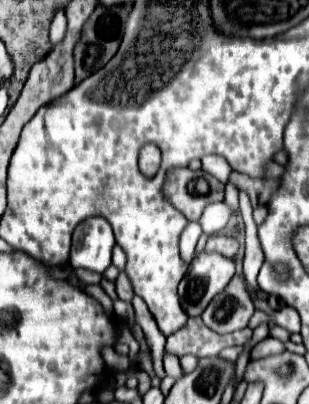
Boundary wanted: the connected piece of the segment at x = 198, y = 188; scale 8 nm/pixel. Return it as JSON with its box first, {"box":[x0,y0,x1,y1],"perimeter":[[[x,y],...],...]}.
{"box":[164,168,224,220],"perimeter":[[[172,168],[166,174],[166,182],[164,182],[164,196],[166,200],[178,208],[188,220],[198,220],[202,210],[212,204],[212,202],[220,202],[224,200],[224,184],[220,180],[216,180],[214,176],[210,176],[204,170],[190,170],[190,168]]]}

